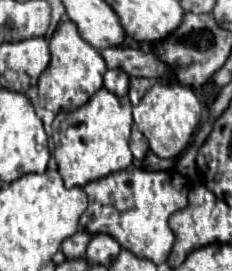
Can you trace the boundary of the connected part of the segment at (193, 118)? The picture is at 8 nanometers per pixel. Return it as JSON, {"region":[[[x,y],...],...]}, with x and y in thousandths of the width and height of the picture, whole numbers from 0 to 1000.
{"region":[[[569,288],[552,354],[578,458],[638,509],[647,554],[690,583],[767,583],[802,554],[871,428],[871,384],[836,332],[759,303],[690,303],[690,288]]]}

